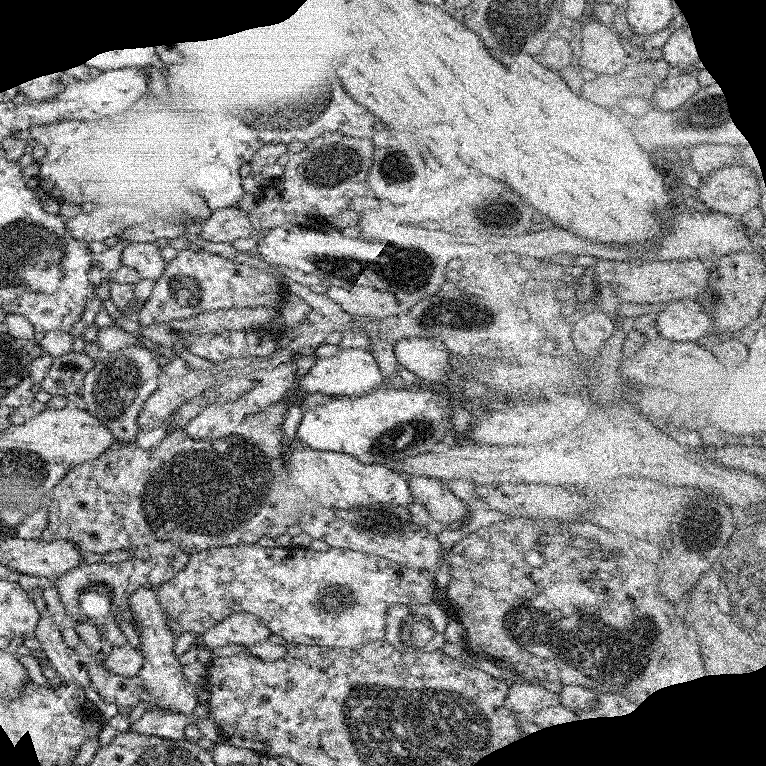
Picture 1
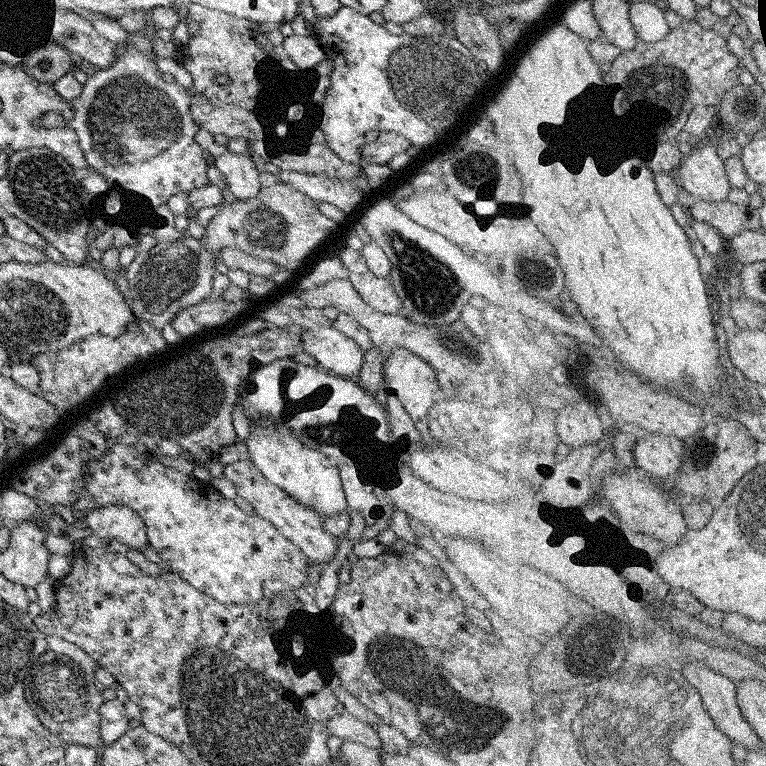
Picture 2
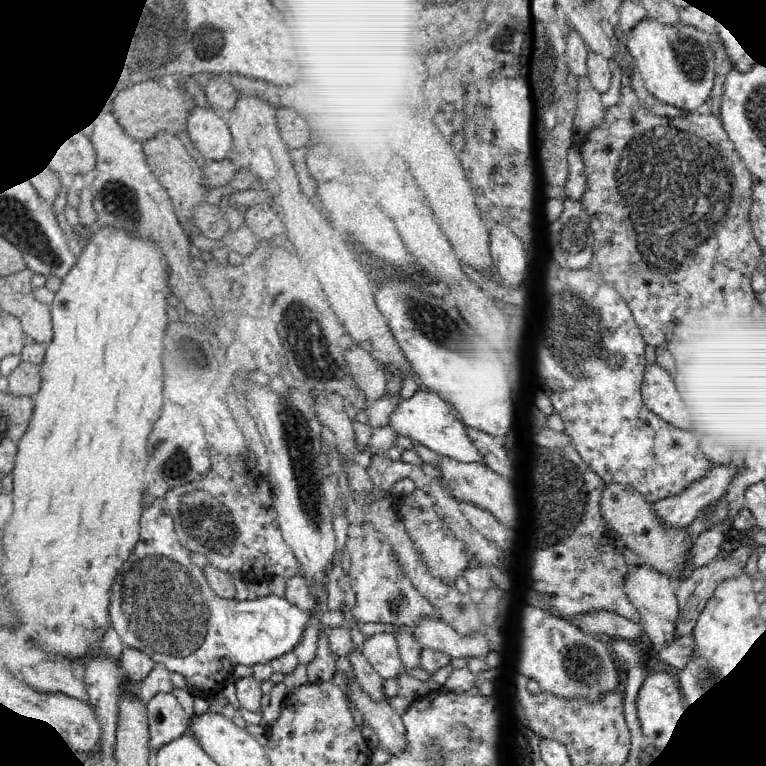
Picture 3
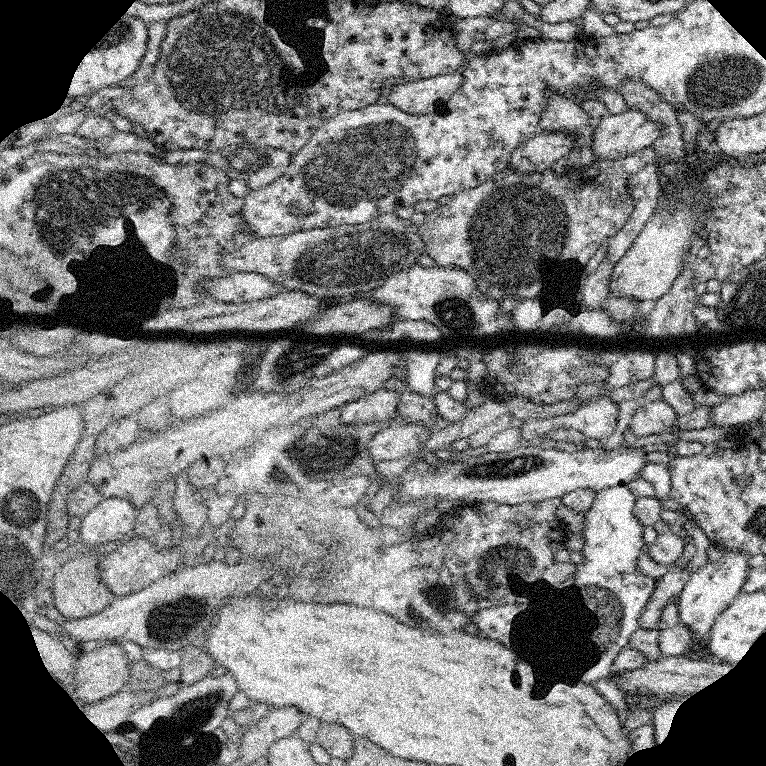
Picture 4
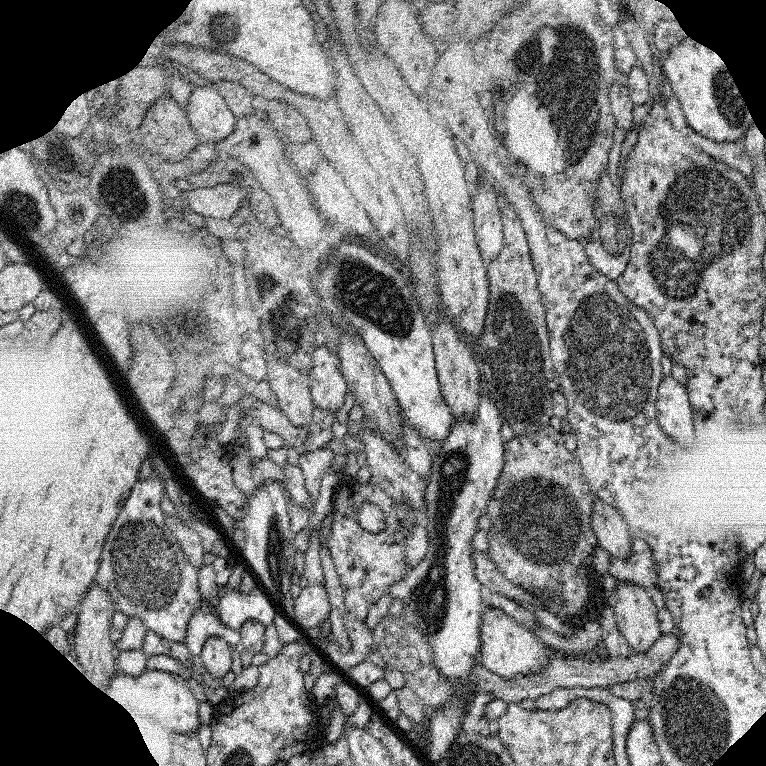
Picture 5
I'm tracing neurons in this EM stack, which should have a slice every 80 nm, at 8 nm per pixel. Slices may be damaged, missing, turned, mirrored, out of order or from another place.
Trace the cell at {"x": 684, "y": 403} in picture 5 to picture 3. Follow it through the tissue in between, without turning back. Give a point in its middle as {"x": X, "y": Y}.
{"x": 663, "y": 397}

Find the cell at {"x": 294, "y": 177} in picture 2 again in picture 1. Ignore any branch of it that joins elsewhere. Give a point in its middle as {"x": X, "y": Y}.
{"x": 226, "y": 225}

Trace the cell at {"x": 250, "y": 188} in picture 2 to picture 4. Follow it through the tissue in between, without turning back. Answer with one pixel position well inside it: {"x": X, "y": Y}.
{"x": 658, "y": 416}

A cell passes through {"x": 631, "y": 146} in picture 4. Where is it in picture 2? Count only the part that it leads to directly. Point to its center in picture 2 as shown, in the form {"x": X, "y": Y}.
{"x": 18, "y": 405}

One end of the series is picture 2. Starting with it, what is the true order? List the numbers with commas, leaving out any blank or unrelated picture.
2, 1, 3, 4, 5

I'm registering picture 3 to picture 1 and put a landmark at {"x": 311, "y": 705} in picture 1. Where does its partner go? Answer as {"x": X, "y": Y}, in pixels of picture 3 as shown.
{"x": 694, "y": 306}

